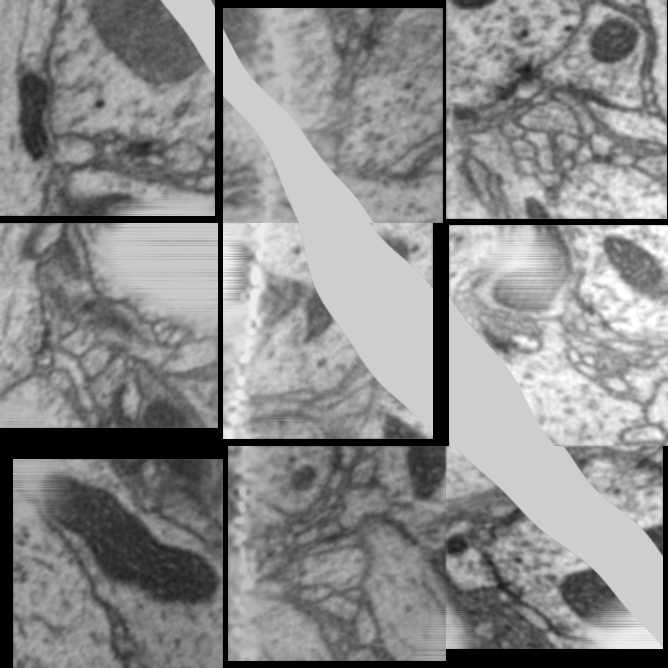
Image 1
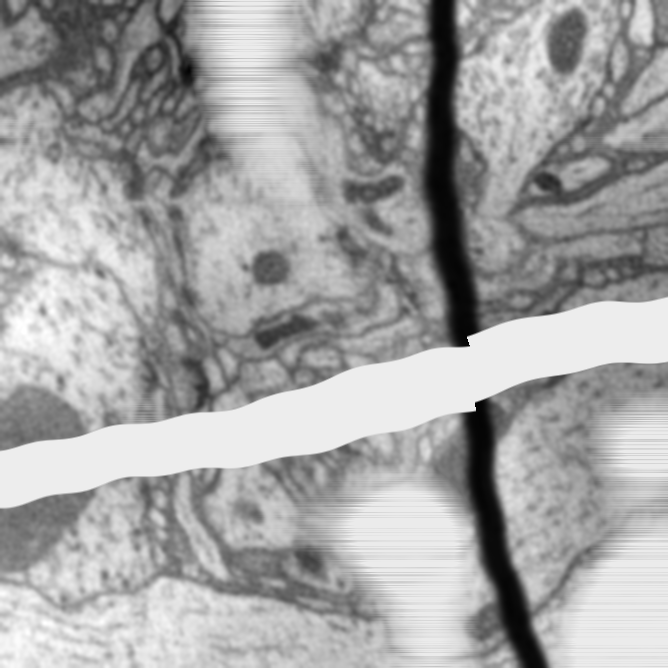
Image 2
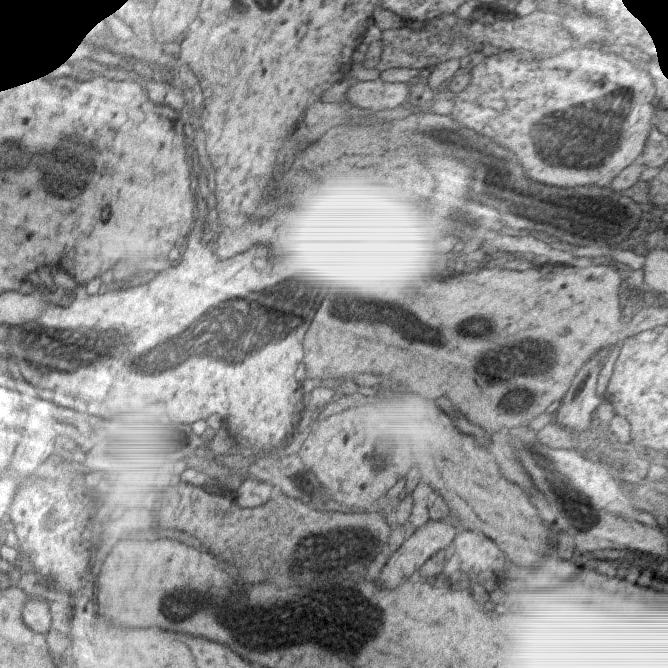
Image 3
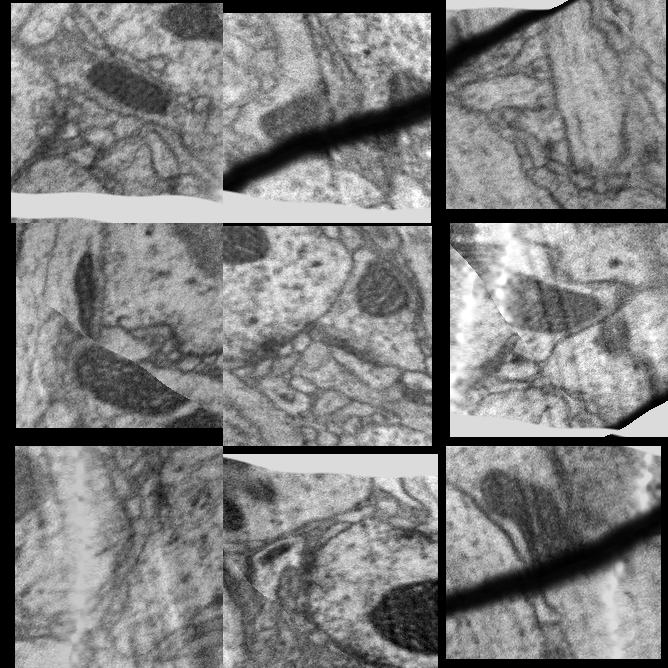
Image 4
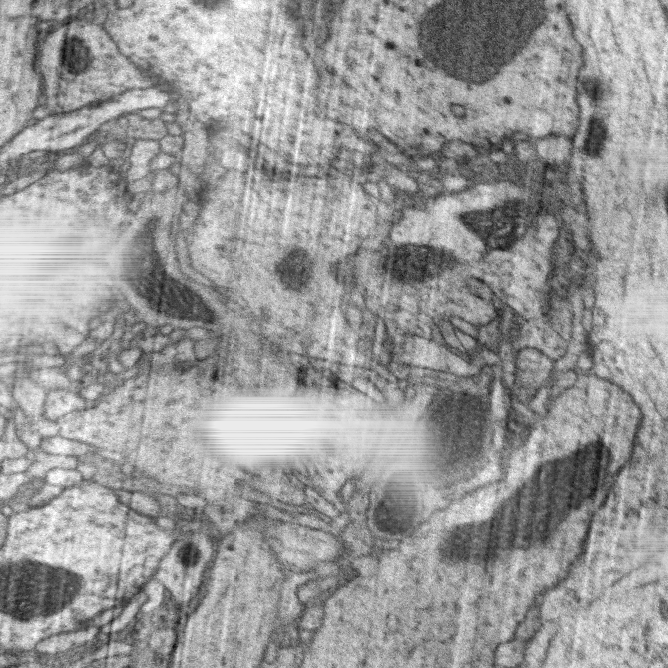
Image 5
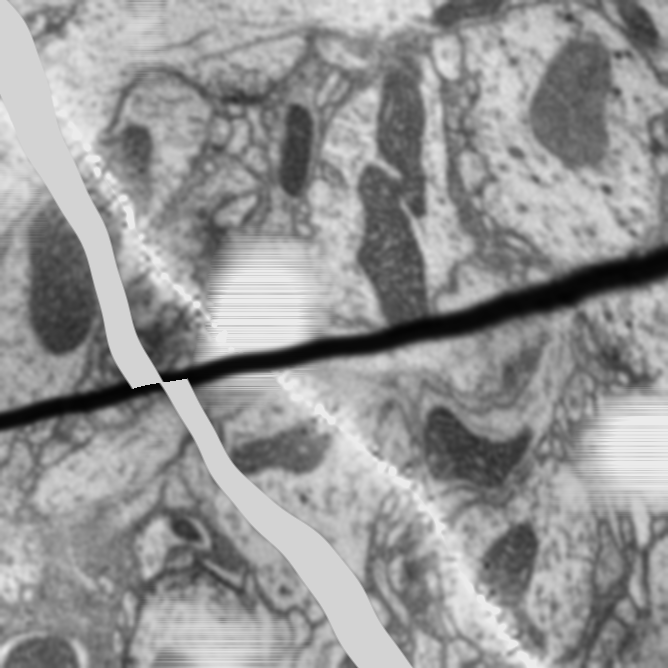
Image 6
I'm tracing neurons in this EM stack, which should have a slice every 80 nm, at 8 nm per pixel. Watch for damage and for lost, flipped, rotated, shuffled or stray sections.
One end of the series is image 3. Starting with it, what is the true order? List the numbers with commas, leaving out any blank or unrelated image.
3, 4, 6, 1, 5, 2

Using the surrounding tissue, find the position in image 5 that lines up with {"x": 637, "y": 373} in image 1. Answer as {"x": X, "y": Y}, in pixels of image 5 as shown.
{"x": 59, "y": 383}

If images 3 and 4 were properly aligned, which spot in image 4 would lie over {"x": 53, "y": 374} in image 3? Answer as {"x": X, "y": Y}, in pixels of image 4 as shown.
{"x": 80, "y": 394}

